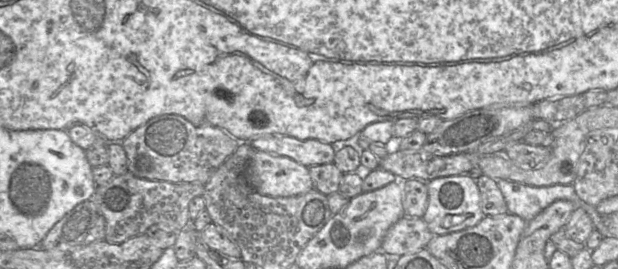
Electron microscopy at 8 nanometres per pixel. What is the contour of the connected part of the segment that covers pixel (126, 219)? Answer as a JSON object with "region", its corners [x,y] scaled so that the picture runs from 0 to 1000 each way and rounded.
{"region":[[[206,639],[184,651],[168,688],[160,688],[147,732],[172,818],[170,892],[196,903],[202,892],[235,870],[246,836],[267,836],[286,855],[309,836],[306,807],[307,747],[330,717],[330,688],[309,677],[248,673]]]}

